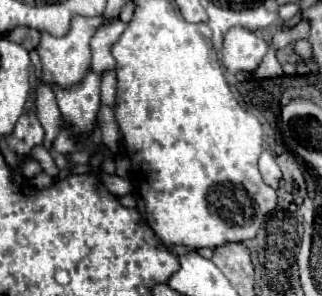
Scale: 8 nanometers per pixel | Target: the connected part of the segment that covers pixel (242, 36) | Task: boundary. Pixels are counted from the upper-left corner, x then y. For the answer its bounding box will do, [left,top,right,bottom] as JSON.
[222,28,268,72]

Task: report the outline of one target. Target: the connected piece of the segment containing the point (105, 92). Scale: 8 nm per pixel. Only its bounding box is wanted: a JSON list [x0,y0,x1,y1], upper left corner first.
[100,72,116,108]

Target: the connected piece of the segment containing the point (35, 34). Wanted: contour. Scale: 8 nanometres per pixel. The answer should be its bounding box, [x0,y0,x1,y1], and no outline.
[6,26,40,50]

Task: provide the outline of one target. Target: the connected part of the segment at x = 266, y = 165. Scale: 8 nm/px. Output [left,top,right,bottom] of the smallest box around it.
[258,152,282,188]

